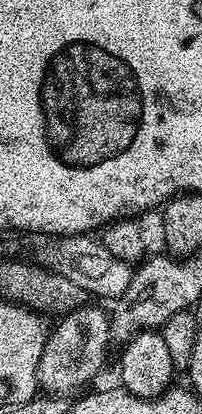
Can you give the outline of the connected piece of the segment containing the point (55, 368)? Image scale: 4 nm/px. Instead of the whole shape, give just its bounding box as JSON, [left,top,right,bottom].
[38,304,112,396]

